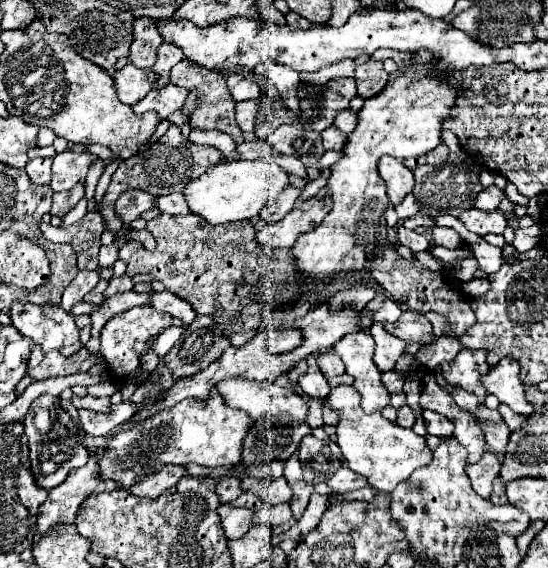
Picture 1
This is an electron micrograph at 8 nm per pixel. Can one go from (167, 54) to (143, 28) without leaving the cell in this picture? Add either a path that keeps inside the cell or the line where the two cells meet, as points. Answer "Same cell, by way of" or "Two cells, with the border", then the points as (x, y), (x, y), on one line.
Two cells, with the border (151, 70), (151, 68), (156, 64), (156, 61), (158, 60), (158, 47), (163, 42)

